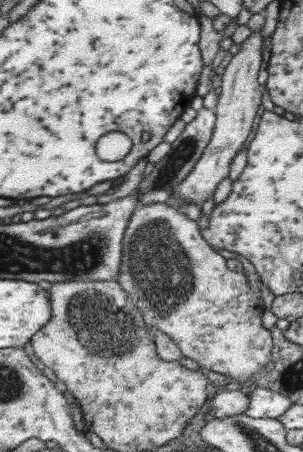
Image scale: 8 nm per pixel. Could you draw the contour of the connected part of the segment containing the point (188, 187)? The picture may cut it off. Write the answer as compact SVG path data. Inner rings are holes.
M251 31L251 35L240 45L240 51L233 55L222 74L221 93L215 106L217 121L214 135L192 173L172 194L174 201L188 201L188 203L197 203L198 207L202 207L210 197L214 197L218 185L230 175L234 157L242 151L250 133L254 131L254 121L256 121L260 105L262 105L264 87L258 83L258 71L262 67L262 43L264 41L260 32Z

